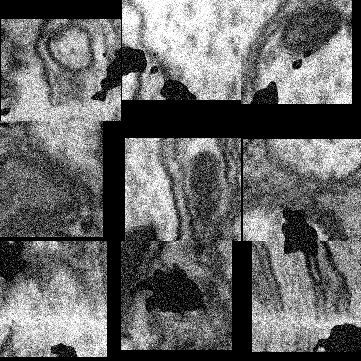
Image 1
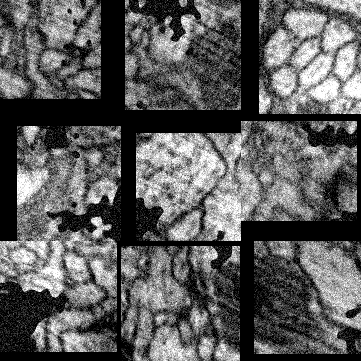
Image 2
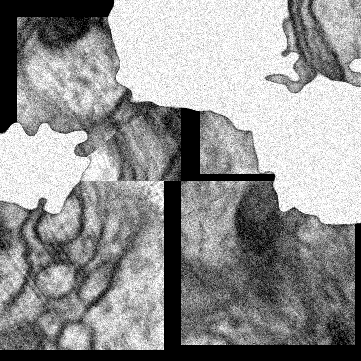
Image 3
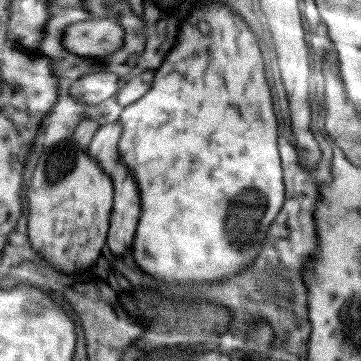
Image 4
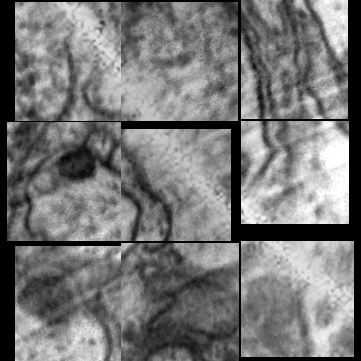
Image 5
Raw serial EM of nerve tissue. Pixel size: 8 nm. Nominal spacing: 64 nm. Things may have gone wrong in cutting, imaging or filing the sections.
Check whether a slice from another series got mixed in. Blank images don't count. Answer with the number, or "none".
2

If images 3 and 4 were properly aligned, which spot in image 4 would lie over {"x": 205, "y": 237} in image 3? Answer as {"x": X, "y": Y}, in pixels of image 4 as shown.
{"x": 180, "y": 253}

